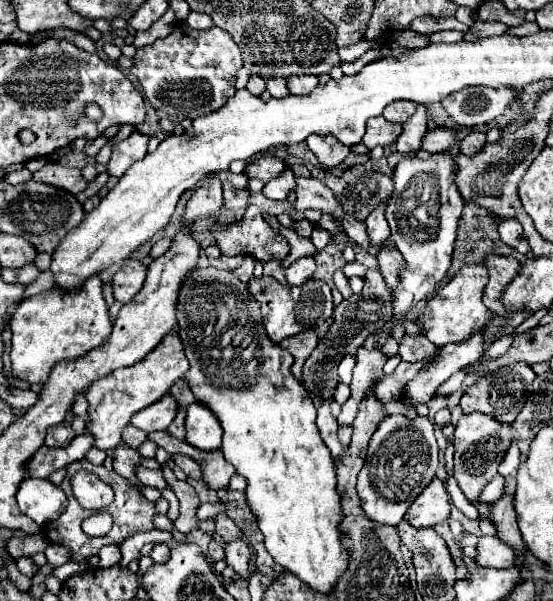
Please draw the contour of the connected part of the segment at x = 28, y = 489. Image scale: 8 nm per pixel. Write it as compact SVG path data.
M23 479L17 491L17 503L21 513L31 517L37 525L55 521L67 507L67 499L61 487L49 479Z

